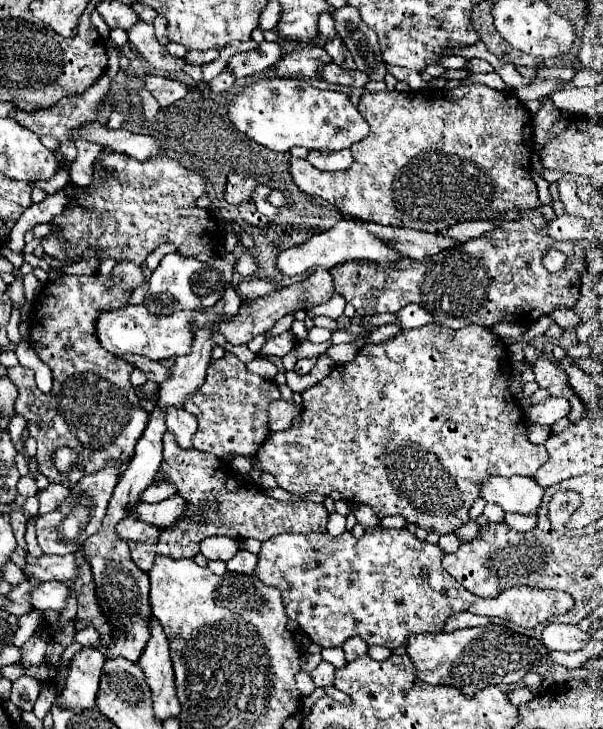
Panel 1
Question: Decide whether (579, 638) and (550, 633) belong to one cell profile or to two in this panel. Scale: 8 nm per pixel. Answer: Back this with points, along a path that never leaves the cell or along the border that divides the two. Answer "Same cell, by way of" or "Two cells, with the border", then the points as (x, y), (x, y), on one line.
Same cell, by way of (565, 632)

